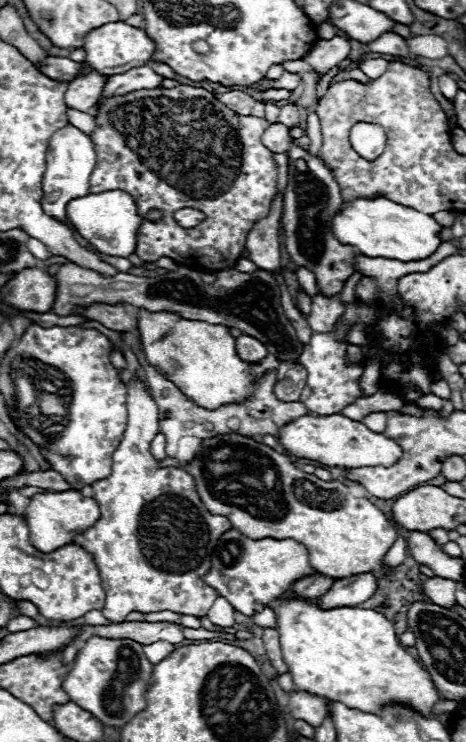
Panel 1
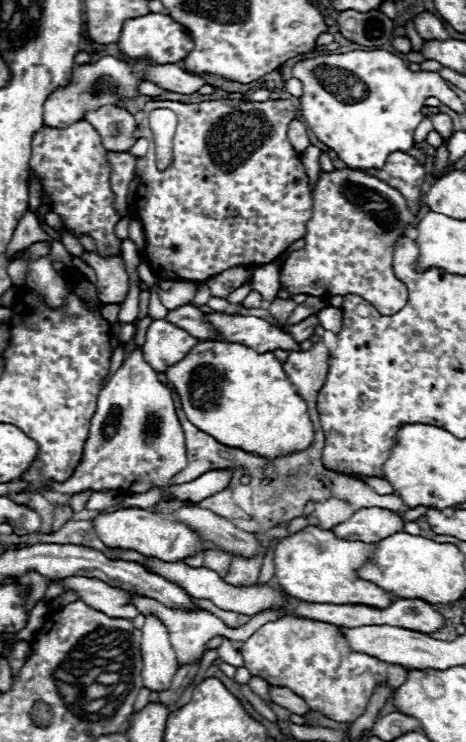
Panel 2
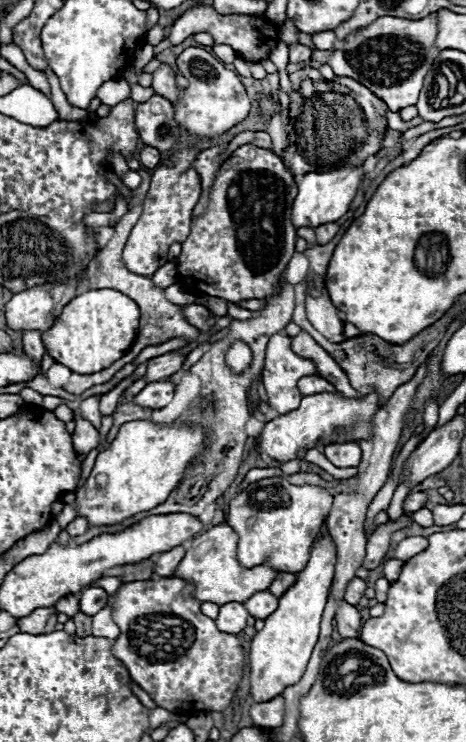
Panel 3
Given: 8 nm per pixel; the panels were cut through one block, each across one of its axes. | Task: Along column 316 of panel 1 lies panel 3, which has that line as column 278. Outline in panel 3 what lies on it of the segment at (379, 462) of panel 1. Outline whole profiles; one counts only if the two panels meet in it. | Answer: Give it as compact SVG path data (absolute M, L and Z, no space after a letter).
M326 392L304 396L296 410L290 410L288 414L282 414L264 424L256 442L256 450L264 452L266 456L278 462L288 462L288 460L304 458L304 454L310 448L314 448L318 440L324 440L326 444L366 440L372 430L370 420L376 414L378 400L380 396L374 392L364 398L342 398L340 394L326 394Z

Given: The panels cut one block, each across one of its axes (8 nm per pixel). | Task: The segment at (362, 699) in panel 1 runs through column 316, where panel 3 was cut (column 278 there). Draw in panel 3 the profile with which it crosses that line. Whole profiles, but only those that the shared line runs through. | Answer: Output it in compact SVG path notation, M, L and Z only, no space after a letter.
M330 538L318 540L312 546L310 560L298 580L278 602L278 610L266 618L264 628L252 638L250 646L250 692L254 702L265 702L280 696L286 686L296 684L310 660L310 654L318 642L320 618L326 606L328 590L334 578L336 546Z

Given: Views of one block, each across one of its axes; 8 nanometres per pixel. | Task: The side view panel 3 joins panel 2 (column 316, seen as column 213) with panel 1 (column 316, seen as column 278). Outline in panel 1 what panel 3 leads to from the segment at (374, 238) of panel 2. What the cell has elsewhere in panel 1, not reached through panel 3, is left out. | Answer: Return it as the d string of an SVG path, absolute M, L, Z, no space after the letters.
M270 124L262 134L262 142L272 152L288 150L288 156L290 156L290 164L288 164L290 176L288 176L288 186L284 192L284 214L282 214L282 226L286 234L286 252L290 254L294 264L304 266L316 274L318 290L322 294L334 296L342 292L344 282L354 274L354 256L358 254L352 246L340 244L330 228L332 216L344 204L340 196L340 186L322 160L318 160L316 156L310 156L306 150L292 144L290 130L284 124Z

